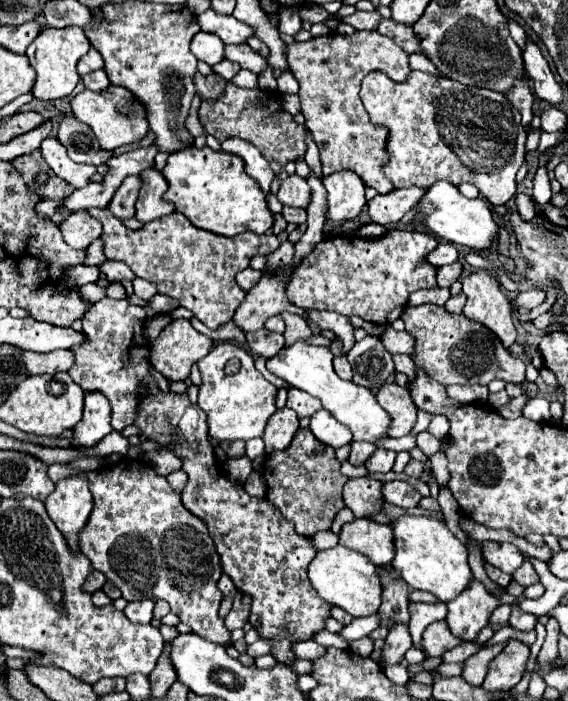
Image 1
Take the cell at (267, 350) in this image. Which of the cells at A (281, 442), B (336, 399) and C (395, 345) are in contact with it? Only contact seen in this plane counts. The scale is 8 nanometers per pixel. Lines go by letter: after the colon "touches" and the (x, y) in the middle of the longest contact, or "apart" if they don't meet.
A: apart
B: touches (276, 353)
C: apart

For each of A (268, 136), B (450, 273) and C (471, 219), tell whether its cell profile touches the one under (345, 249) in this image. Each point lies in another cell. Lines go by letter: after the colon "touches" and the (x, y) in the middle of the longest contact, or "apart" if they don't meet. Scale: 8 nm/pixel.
A: apart
B: touches (435, 278)
C: touches (429, 232)

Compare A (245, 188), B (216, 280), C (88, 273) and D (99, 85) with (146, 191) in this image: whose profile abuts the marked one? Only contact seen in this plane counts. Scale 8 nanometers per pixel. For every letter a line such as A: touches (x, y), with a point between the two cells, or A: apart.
A: touches (166, 191)
B: touches (159, 217)
C: apart
D: apart

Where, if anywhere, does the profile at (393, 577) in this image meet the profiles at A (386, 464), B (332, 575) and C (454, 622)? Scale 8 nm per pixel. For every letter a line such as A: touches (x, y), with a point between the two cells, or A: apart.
A: apart
B: touches (381, 592)
C: apart

